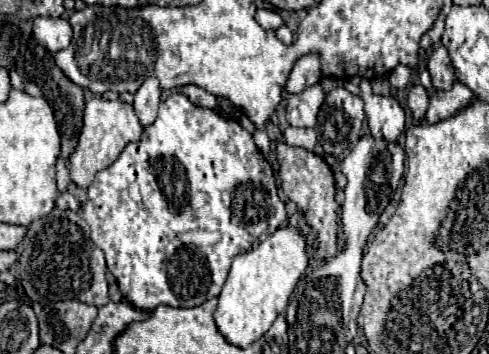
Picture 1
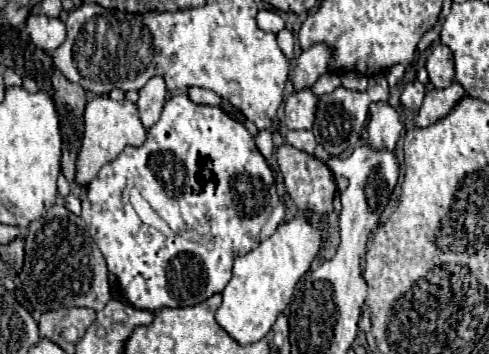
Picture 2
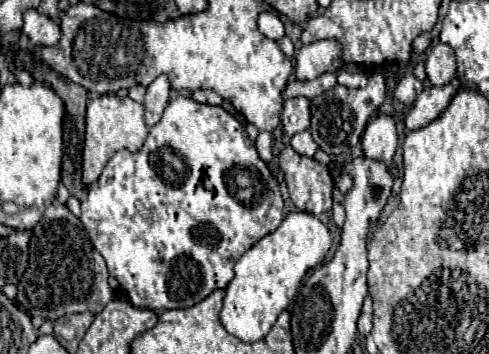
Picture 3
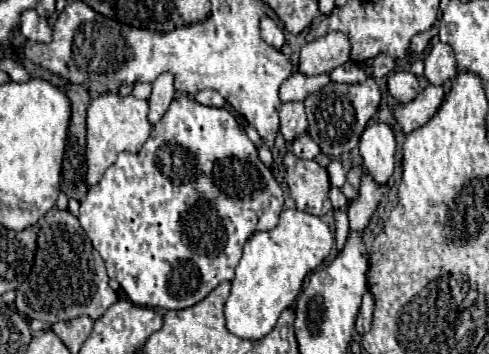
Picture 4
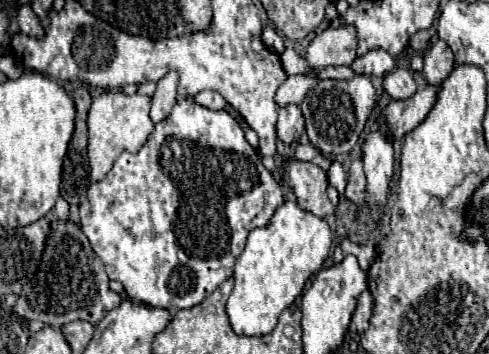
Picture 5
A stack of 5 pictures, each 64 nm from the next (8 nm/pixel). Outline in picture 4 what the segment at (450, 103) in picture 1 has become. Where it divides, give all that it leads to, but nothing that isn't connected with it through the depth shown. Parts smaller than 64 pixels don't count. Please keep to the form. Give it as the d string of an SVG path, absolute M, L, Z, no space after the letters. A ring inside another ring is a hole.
M426 86L414 100L406 104L396 104L394 118L404 134L410 134L412 130L426 124L444 98L444 86Z

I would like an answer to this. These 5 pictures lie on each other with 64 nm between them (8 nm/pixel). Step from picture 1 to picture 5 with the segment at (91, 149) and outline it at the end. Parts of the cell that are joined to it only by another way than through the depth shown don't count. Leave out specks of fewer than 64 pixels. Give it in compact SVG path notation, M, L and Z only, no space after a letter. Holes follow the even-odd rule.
M120 90L104 92L92 102L92 108L88 112L88 160L92 168L90 172L92 182L102 180L106 172L110 172L120 152L124 150L138 152L144 146L148 134L154 128L154 122L150 118L150 104L152 104L150 96L142 96L142 94L126 96Z

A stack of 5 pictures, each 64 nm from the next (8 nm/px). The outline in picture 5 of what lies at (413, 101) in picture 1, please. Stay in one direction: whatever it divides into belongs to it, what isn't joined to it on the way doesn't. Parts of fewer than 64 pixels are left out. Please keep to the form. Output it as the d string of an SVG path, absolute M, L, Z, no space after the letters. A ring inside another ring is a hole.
M396 68L384 76L384 90L394 100L402 100L402 98L410 98L416 92L416 84L408 70Z

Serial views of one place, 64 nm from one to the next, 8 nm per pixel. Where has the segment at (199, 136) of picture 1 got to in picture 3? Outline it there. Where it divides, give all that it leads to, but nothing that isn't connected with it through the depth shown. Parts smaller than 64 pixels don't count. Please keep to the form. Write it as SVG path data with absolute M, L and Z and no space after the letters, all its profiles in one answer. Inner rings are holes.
M178 96L170 100L166 106L162 120L150 128L150 134L144 142L144 146L132 154L128 150L116 152L116 156L106 164L104 172L100 178L88 186L88 198L82 202L82 214L80 220L84 224L84 230L88 232L94 248L102 254L102 258L108 264L110 276L114 276L120 284L120 288L128 294L130 302L138 308L148 308L148 310L170 310L170 308L190 308L198 302L202 302L212 290L228 286L228 282L234 276L234 264L236 260L252 246L256 244L264 234L274 232L278 224L284 218L284 200L278 188L276 178L268 170L268 166L260 160L254 142L248 138L246 130L240 126L240 122L226 112L222 106L208 106L208 104L198 104L190 96Z

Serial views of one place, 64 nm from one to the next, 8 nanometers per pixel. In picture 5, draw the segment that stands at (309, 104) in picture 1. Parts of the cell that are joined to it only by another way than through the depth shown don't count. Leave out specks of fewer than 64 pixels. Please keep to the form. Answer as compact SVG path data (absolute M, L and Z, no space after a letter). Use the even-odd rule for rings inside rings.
M290 104L278 110L278 122L276 122L276 134L284 144L294 144L304 133L304 116L298 106Z

